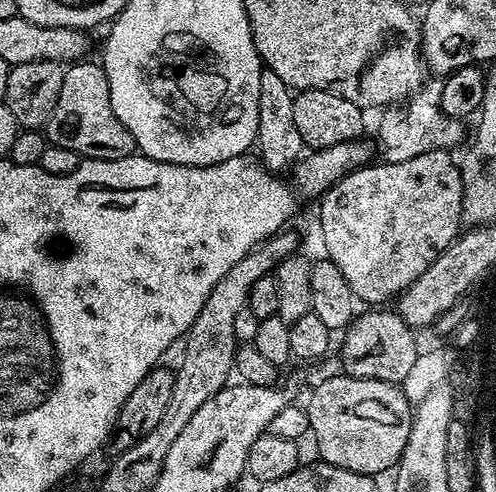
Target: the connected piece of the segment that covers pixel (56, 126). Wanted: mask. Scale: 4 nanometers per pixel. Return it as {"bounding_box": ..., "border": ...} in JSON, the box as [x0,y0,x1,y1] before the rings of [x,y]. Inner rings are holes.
{"bounding_box":[46,61,137,160],"border":[[[73,61],[64,71],[62,92],[58,92],[58,104],[54,104],[54,112],[46,127],[49,143],[78,152],[81,159],[118,160],[137,153],[134,136],[130,136],[122,120],[114,116],[114,108],[110,105],[110,84],[103,65],[99,61],[88,61]]]}

